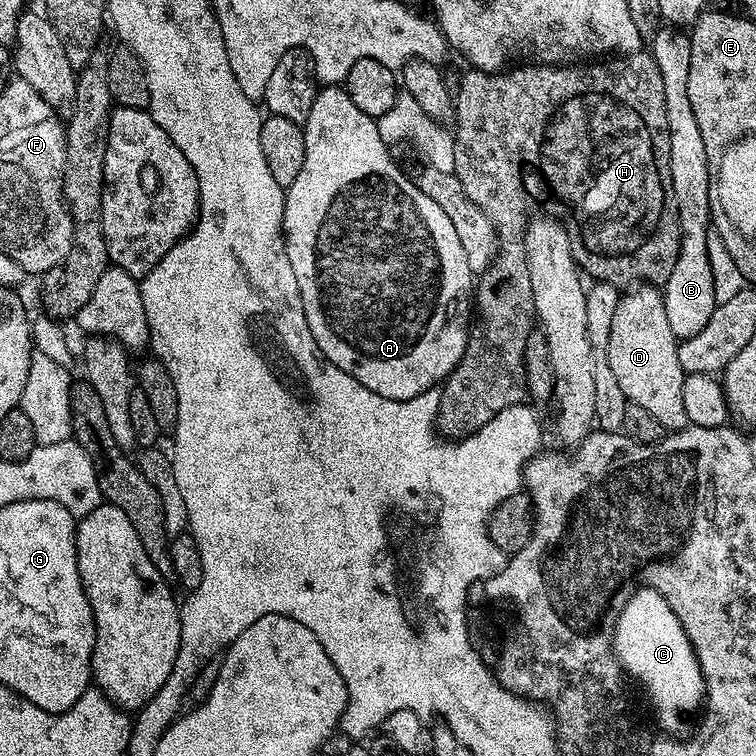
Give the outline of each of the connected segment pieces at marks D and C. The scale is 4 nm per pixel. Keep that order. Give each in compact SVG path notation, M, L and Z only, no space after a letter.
M641 283L632 286L621 295L618 310L614 310L614 323L610 326L610 370L614 370L614 378L618 378L618 386L622 386L622 394L626 394L629 404L642 406L642 410L658 418L665 430L679 430L689 427L686 418L686 405L682 398L686 395L684 367L678 362L678 341L674 331L670 330L669 319L666 318L664 293L659 287Z
M654 586L640 588L624 604L616 620L616 633L610 637L620 667L644 687L659 727L668 734L681 734L688 728L692 715L705 703L705 681L696 657L696 649L688 641L682 622Z

